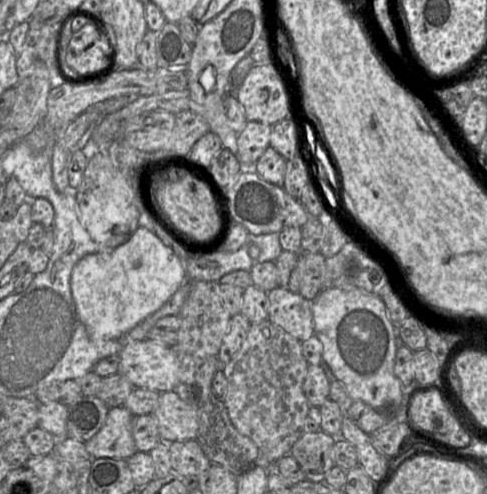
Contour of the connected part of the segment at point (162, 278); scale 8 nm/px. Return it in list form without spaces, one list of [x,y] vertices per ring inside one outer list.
[[[139,226],[127,241],[113,251],[89,254],[73,268],[70,286],[80,321],[90,338],[119,339],[159,310],[187,280],[184,263],[148,228]]]

